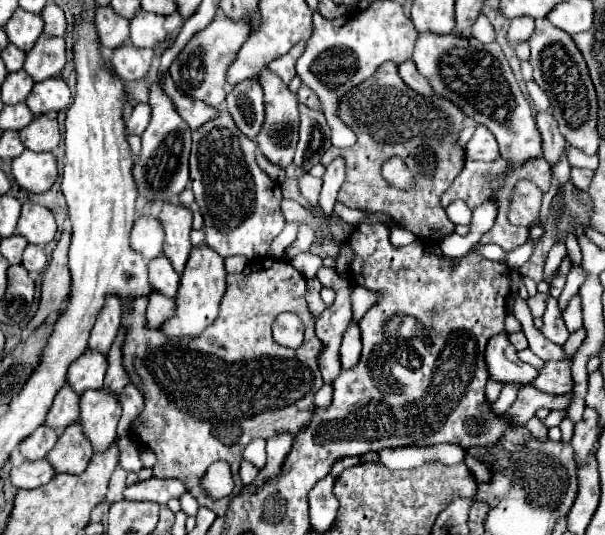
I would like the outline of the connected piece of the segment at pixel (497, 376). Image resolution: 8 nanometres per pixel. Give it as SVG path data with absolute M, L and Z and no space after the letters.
M497 333L489 339L485 361L489 367L489 377L501 383L529 383L537 377L533 365L521 363L515 357L515 347L509 341L507 333Z

